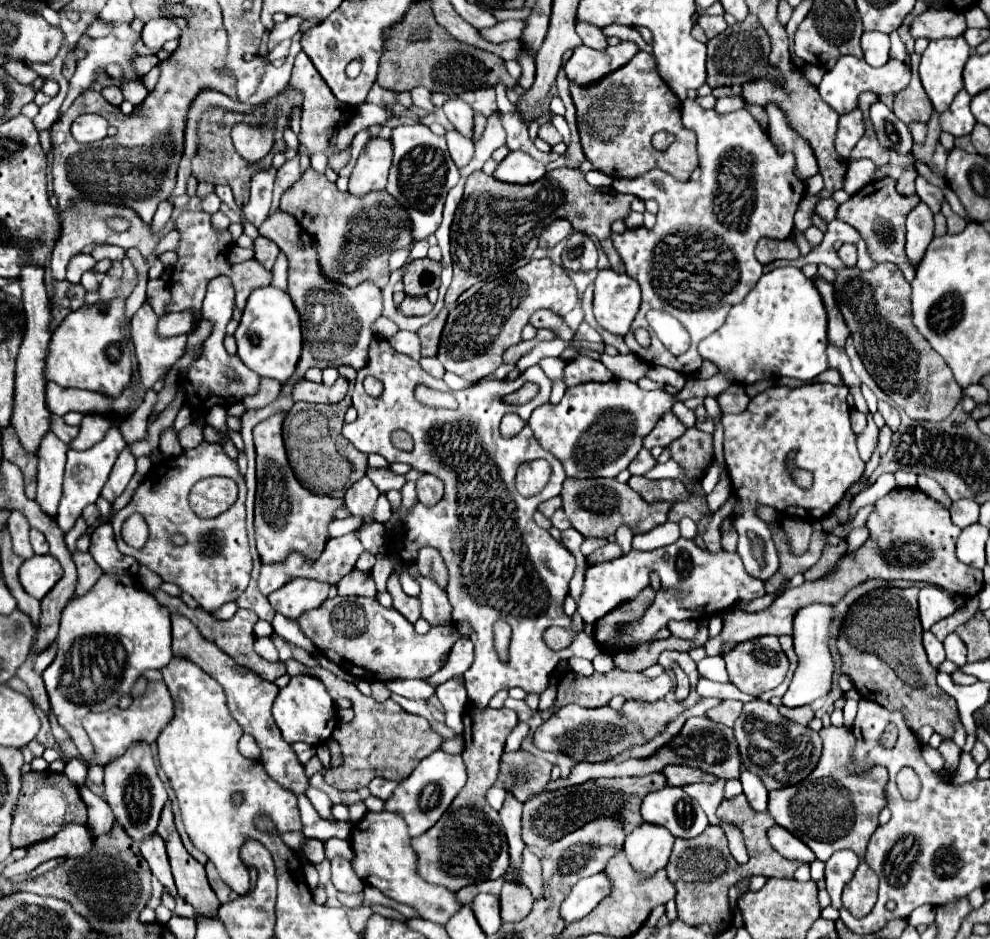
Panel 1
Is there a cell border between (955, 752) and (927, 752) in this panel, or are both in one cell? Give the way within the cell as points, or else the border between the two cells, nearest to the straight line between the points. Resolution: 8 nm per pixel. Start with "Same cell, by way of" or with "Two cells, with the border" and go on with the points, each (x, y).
Two cells, with the border (938, 748), (938, 751), (942, 754), (942, 757), (945, 761), (944, 771)

